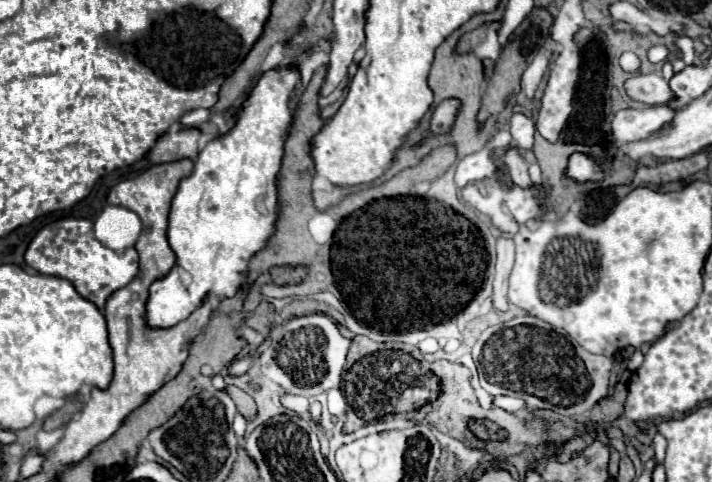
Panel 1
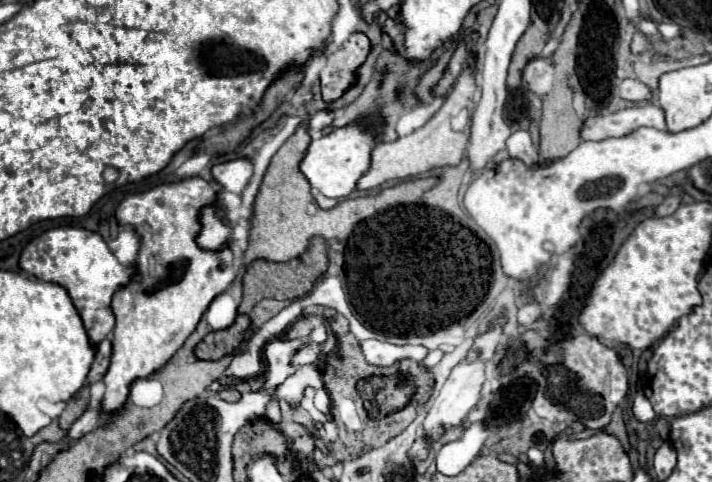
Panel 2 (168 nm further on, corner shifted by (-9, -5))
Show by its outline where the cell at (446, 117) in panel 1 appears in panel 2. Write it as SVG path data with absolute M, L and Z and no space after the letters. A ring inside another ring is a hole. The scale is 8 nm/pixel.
M473 70L461 74L457 86L451 90L447 102L441 106L441 110L419 130L413 134L399 138L397 142L391 144L379 144L377 150L373 150L373 170L361 178L357 184L359 190L375 188L391 178L415 178L423 172L429 172L431 168L439 166L455 166L461 162L467 140L469 140L469 124L475 108L475 94L477 94L477 84L475 84L475 74Z

